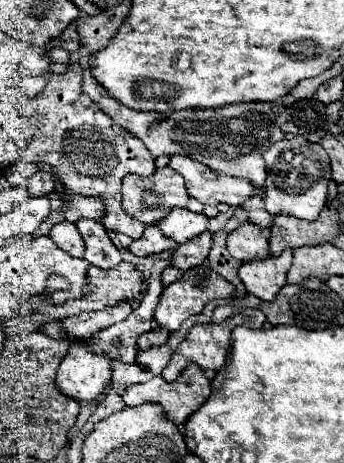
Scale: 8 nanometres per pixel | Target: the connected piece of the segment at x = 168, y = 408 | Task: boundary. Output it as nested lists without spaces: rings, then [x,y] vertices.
[[[188,365],[184,369],[184,373],[180,373],[180,377],[176,381],[166,381],[162,379],[162,375],[152,377],[146,383],[136,383],[136,385],[128,385],[124,391],[124,403],[134,407],[134,405],[142,405],[142,403],[160,403],[164,407],[164,413],[170,421],[174,421],[176,425],[184,423],[206,399],[210,397],[210,381],[206,377],[206,373],[202,369],[198,369],[198,365]]]

